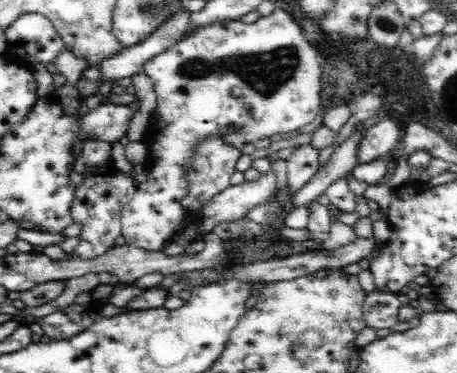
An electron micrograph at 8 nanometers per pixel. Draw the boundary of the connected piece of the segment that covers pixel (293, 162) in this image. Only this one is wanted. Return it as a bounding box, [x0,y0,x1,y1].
[286,143,319,194]

